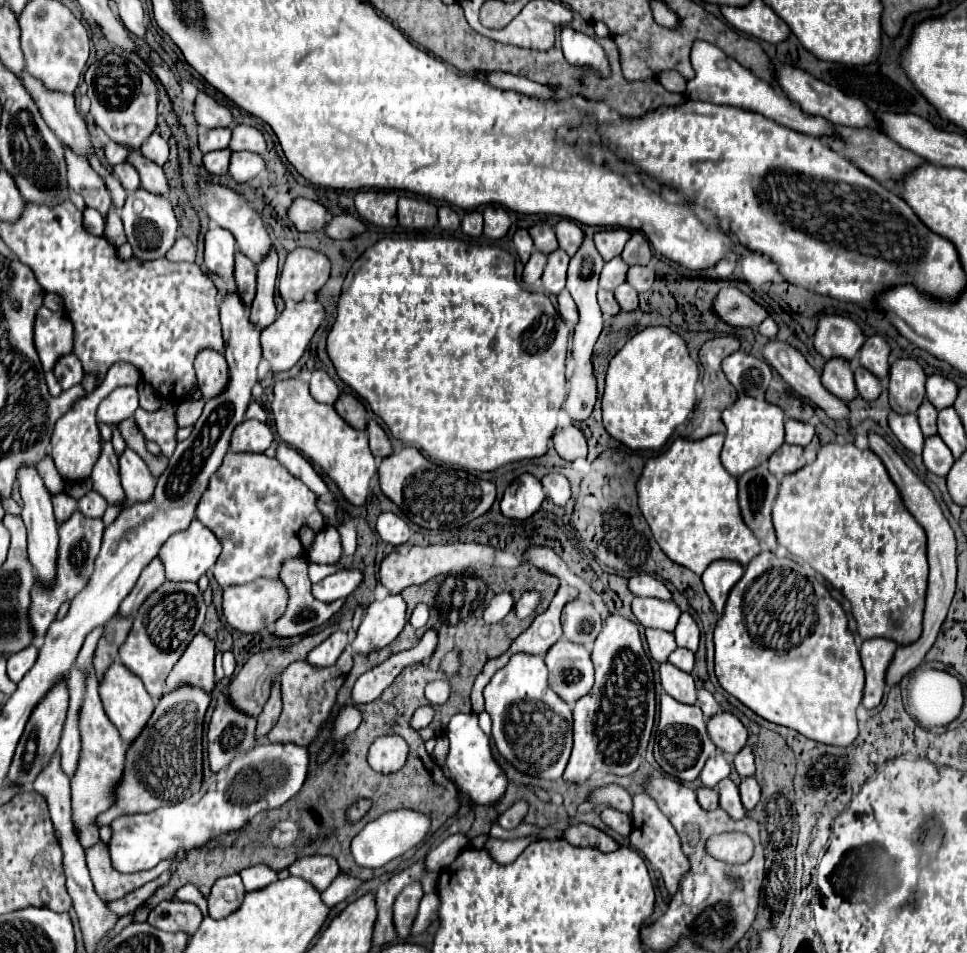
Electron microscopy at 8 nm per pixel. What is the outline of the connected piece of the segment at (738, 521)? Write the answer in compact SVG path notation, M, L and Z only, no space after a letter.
M721 433L699 441L677 437L663 453L645 463L637 481L639 509L655 541L671 561L697 575L701 575L711 561L731 559L747 565L761 551L761 543L739 513L737 478L729 475L719 461L723 439Z

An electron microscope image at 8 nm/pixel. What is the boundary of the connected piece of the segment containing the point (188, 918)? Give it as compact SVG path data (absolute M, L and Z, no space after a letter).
M161 901L147 917L147 923L163 931L185 931L193 935L201 925L201 911L193 903Z

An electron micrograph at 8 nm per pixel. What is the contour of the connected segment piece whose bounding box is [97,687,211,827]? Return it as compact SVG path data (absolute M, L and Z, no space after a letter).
M181 687L167 693L155 707L147 727L127 749L123 781L115 805L99 815L97 825L109 825L123 813L147 813L163 805L175 805L199 793L203 785L203 717L211 697L197 687Z

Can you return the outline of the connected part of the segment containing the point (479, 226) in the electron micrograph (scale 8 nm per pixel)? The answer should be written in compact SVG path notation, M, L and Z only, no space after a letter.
M467 211L461 223L461 229L469 237L479 237L483 233L483 215L481 211Z

